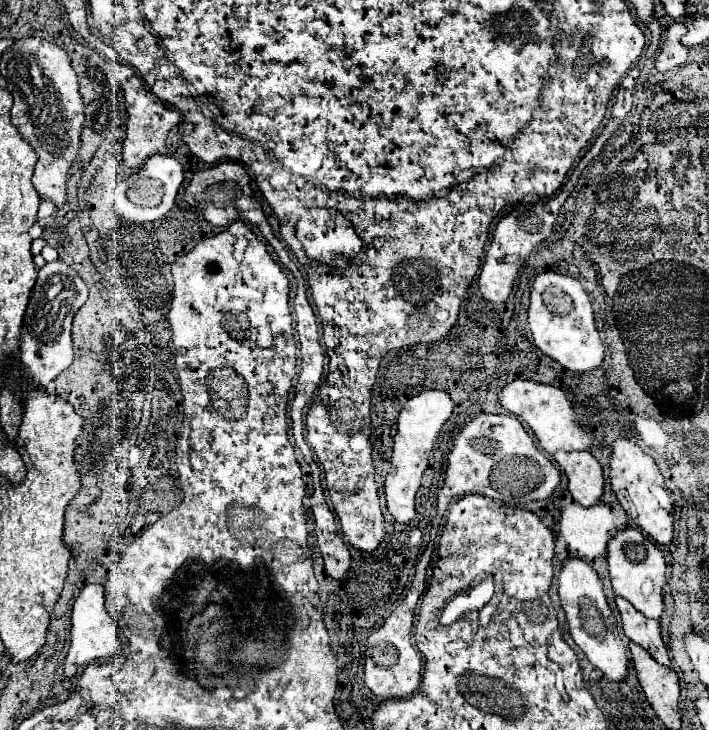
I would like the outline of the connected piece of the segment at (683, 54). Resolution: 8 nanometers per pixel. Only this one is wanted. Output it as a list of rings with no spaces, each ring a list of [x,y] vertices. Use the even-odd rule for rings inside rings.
[[[672,23],[666,27],[666,33],[664,33],[664,45],[662,45],[662,51],[656,59],[656,69],[659,73],[664,71],[670,71],[674,67],[680,67],[686,63],[688,59],[688,47],[684,47],[680,43],[682,35],[686,33],[686,25],[682,23]]]

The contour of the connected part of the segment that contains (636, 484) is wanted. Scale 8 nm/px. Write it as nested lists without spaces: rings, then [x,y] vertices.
[[[618,439],[612,447],[610,457],[610,483],[616,499],[624,507],[628,519],[646,531],[658,545],[670,545],[674,539],[674,501],[672,491],[664,485],[664,475],[660,473],[656,461],[646,455],[636,443]]]

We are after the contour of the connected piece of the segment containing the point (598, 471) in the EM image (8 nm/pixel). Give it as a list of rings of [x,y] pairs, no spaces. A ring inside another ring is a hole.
[[[558,451],[554,459],[558,467],[564,471],[564,475],[568,477],[568,489],[572,497],[584,507],[598,503],[598,499],[604,493],[604,471],[600,463],[592,457],[592,453]]]

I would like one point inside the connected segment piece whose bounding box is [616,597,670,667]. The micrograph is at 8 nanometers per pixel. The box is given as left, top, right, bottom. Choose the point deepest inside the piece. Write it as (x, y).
(645, 632)

